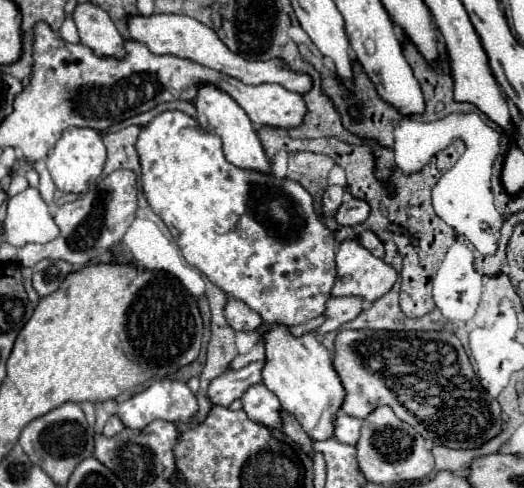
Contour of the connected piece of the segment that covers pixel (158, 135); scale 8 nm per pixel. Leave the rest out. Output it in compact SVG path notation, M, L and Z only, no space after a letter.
M164 111L162 115L158 115L150 125L146 125L138 137L138 155L140 155L140 163L142 163L142 189L144 195L152 207L152 211L156 215L162 217L162 221L166 223L166 227L170 229L174 241L178 243L178 247L182 249L184 259L198 267L218 289L222 289L226 295L244 301L250 309L254 309L256 313L262 315L262 319L266 323L278 323L284 327L292 327L292 325L302 325L318 315L322 315L326 311L326 301L332 297L332 287L338 279L336 275L336 263L334 263L334 255L336 255L336 239L334 233L324 227L322 219L318 219L316 211L314 211L314 201L312 195L298 183L292 179L276 179L272 173L260 173L260 171L252 171L252 169L240 169L232 163L226 161L224 153L222 153L222 141L220 137L204 131L196 119L188 117L182 111Z

